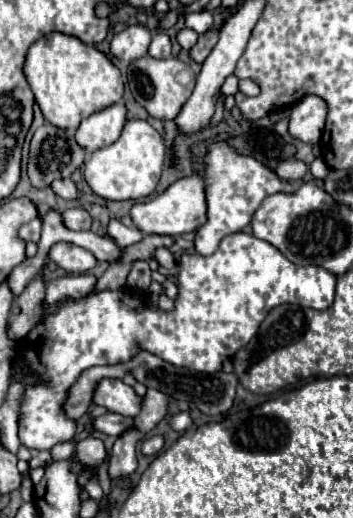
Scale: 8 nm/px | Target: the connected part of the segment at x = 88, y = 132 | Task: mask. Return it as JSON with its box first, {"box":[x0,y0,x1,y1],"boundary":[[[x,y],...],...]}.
{"box":[76,103,126,153],"boundary":[[[114,103],[86,117],[76,131],[76,141],[86,151],[92,153],[96,149],[114,143],[120,137],[124,123],[126,123],[126,105]]]}

